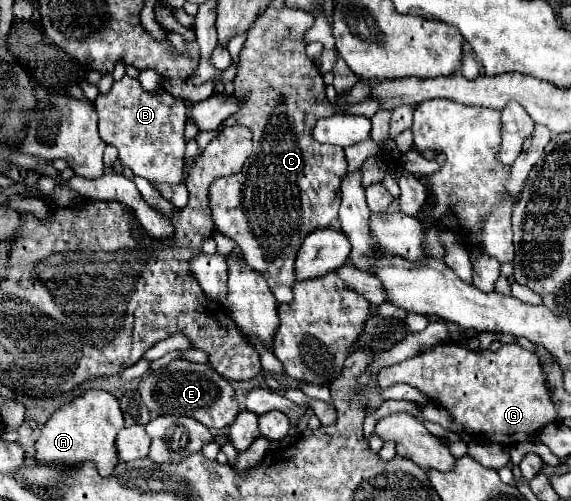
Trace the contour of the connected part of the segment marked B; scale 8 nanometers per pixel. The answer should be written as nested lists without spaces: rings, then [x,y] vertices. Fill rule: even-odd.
[[[126,77],[114,81],[108,93],[98,93],[94,107],[100,117],[100,137],[118,149],[122,165],[150,183],[182,183],[186,149],[184,125],[188,119],[186,99],[174,97],[164,89],[150,93],[138,79]]]

